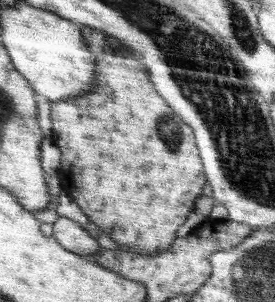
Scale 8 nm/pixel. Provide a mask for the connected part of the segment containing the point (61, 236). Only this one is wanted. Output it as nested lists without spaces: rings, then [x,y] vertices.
[[[59,217],[53,223],[52,235],[67,250],[82,254],[84,257],[91,257],[100,250],[97,240],[91,237],[79,223],[67,217]]]

